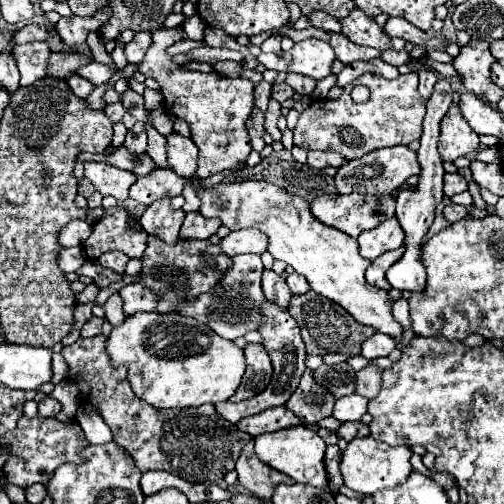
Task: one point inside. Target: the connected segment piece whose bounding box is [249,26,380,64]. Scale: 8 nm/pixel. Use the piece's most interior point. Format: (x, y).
(346, 51)

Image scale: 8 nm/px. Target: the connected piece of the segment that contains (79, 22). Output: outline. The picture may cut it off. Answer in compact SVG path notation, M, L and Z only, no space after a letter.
M102 8L102 12L96 12L94 16L86 18L80 16L60 18L56 30L66 44L84 44L86 36L90 32L98 32L98 28L102 28L102 24L106 24L108 18L110 18L110 8Z

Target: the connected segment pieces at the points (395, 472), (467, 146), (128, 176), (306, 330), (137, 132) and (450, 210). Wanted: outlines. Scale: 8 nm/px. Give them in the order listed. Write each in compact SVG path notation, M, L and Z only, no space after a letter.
M372 436L354 438L352 442L348 442L348 448L342 452L340 470L344 476L344 486L360 494L374 494L382 488L398 486L410 476L410 470L412 470L410 456L412 456L412 450L408 446L386 446L374 440Z
M450 106L440 122L438 152L444 162L454 162L460 156L470 156L480 148L478 134L468 126L458 106Z
M86 162L84 176L102 196L114 196L118 202L124 202L128 198L128 188L138 178L134 172L116 168L108 162Z
M308 290L302 296L292 296L288 312L300 326L300 334L308 354L326 356L330 352L340 352L340 354L356 356L360 354L362 342L374 334L374 328L366 328L364 324L358 324L358 320L354 320L354 316L350 316L340 304L334 304L332 300L316 294L314 290Z
M136 122L132 130L128 130L128 136L124 140L124 148L128 148L132 154L146 152L146 130L142 130L144 124Z
M448 204L444 208L444 216L450 220L450 222L458 222L462 218L466 218L470 214L470 210L466 206L458 206L458 204Z

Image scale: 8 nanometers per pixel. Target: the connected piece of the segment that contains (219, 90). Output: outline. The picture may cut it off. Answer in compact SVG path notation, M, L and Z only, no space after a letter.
M181 27L162 29L152 34L152 46L146 52L144 60L140 62L140 72L154 78L160 84L164 106L176 118L182 118L190 126L190 138L198 146L198 170L196 176L208 178L216 172L226 168L236 168L238 164L246 162L252 146L246 130L246 120L254 106L254 84L248 78L224 78L216 72L188 72L178 68L168 54L164 52L178 41L187 39Z

